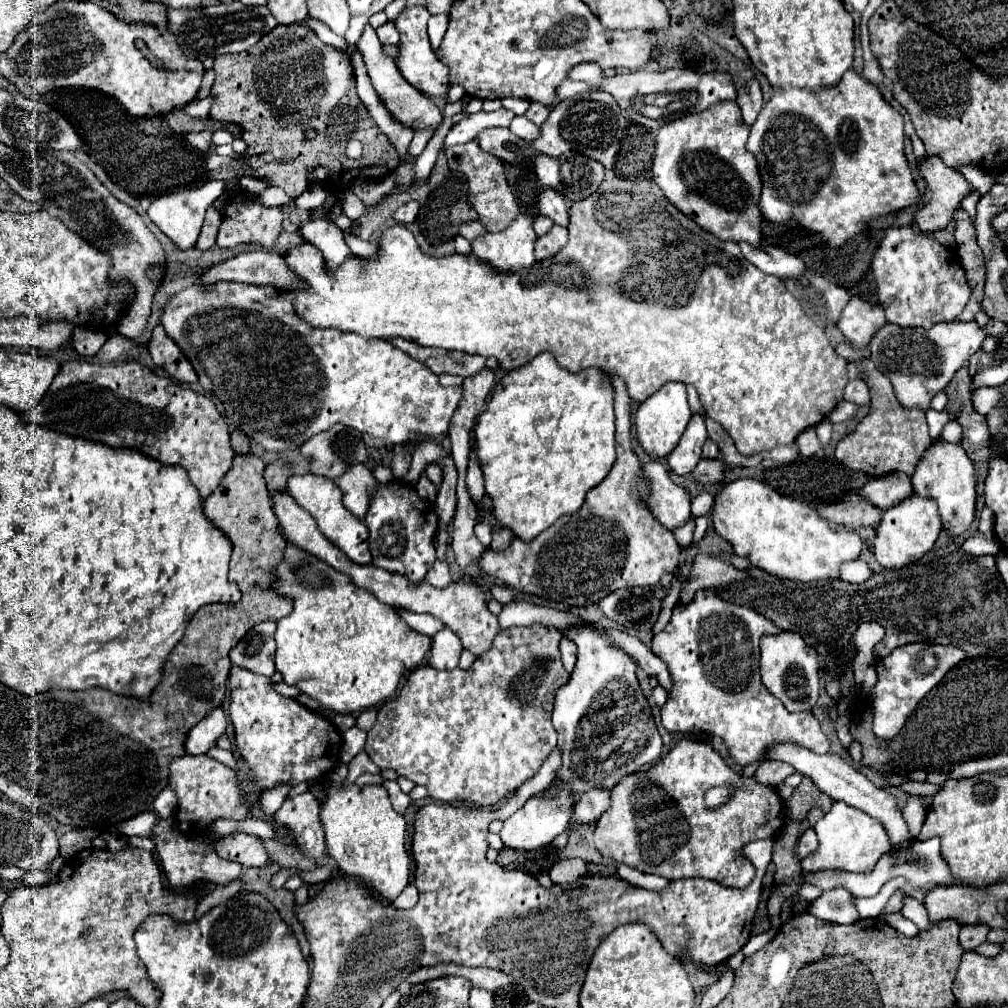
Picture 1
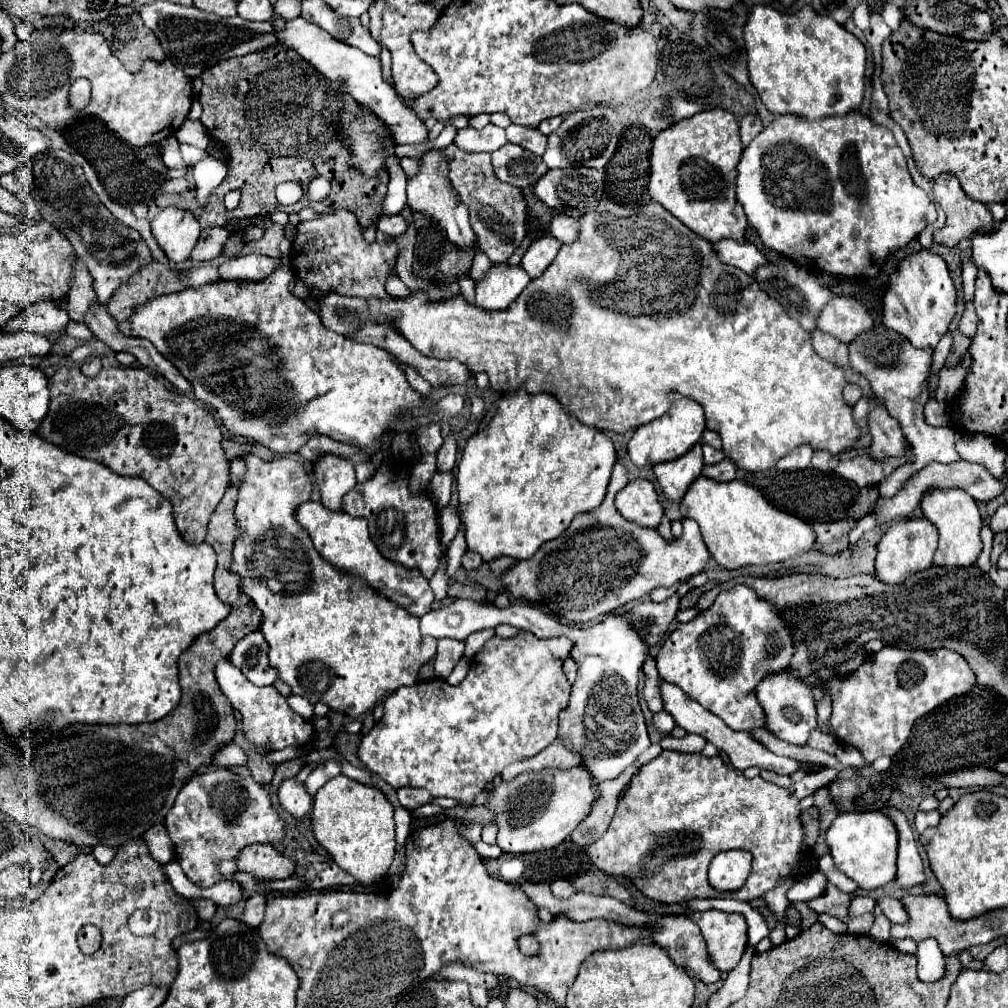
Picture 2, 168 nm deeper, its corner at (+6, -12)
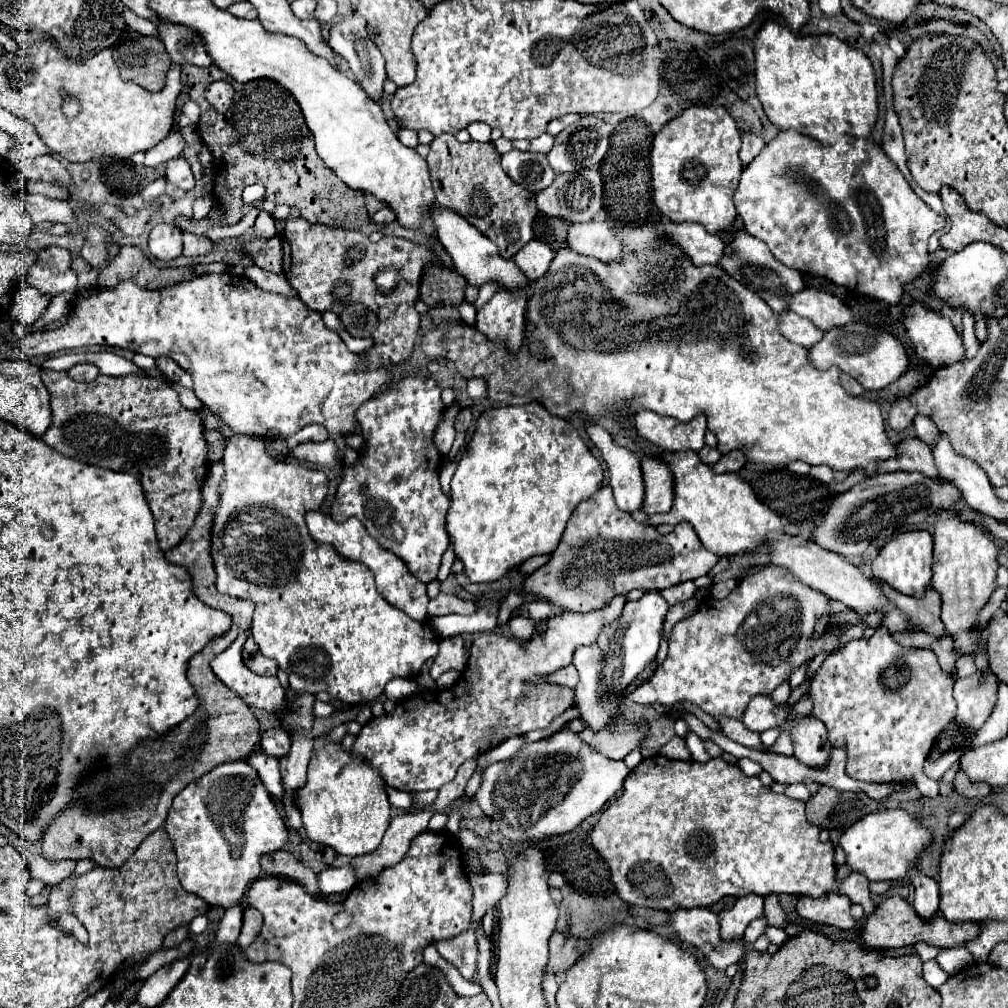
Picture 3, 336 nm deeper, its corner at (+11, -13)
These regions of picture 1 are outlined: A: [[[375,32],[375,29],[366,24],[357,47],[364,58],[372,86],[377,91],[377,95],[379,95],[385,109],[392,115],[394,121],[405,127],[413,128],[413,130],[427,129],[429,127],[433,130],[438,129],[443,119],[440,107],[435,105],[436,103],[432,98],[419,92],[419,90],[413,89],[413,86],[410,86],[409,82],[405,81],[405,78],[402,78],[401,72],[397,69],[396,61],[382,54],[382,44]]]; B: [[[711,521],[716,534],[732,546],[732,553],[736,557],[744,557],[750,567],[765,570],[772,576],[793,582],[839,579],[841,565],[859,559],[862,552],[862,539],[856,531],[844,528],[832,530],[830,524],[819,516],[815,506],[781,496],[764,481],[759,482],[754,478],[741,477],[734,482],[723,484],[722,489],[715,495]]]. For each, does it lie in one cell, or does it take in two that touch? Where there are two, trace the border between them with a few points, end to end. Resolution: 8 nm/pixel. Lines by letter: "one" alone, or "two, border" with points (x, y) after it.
A: one
B: one

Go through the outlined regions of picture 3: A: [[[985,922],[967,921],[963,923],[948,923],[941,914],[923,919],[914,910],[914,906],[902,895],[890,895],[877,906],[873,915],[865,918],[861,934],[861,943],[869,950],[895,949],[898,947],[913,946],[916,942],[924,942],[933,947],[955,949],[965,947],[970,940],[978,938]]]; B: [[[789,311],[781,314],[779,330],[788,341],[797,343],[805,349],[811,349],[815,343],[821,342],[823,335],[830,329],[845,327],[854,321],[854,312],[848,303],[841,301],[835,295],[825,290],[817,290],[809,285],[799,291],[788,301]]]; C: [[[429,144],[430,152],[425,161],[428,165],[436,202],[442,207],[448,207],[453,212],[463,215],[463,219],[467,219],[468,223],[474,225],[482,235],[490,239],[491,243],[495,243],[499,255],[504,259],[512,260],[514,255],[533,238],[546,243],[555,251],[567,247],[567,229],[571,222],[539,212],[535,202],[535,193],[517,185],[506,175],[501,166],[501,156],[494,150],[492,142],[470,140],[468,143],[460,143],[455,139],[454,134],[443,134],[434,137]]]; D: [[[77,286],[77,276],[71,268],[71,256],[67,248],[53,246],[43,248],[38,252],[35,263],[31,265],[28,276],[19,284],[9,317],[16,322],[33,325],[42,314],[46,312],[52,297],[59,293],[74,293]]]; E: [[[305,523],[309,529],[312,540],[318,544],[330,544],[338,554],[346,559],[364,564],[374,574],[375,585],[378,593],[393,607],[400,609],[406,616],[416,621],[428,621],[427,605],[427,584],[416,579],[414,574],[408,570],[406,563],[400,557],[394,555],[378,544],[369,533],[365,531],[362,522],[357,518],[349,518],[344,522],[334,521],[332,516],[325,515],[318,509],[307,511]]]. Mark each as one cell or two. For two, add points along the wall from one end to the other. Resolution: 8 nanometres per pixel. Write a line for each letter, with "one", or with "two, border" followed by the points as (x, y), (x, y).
A: one
B: two, border (789, 310), (804, 316), (824, 332)
C: two, border (539, 212), (532, 222), (533, 237)
D: two, border (24, 280), (39, 293), (51, 297)
E: one

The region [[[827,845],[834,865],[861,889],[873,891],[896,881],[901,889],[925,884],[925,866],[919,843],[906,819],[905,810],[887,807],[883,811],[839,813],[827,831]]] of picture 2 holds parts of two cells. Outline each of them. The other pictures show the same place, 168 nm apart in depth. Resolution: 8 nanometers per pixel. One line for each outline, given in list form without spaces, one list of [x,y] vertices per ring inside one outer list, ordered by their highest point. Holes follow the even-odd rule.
[[[887,807],[885,811],[895,823],[899,833],[896,883],[901,889],[925,884],[927,876],[921,854],[919,854],[919,843],[914,837],[913,828],[906,819],[905,810]]]
[[[886,811],[839,813],[827,831],[827,845],[834,865],[861,889],[873,891],[896,881],[899,833]]]

